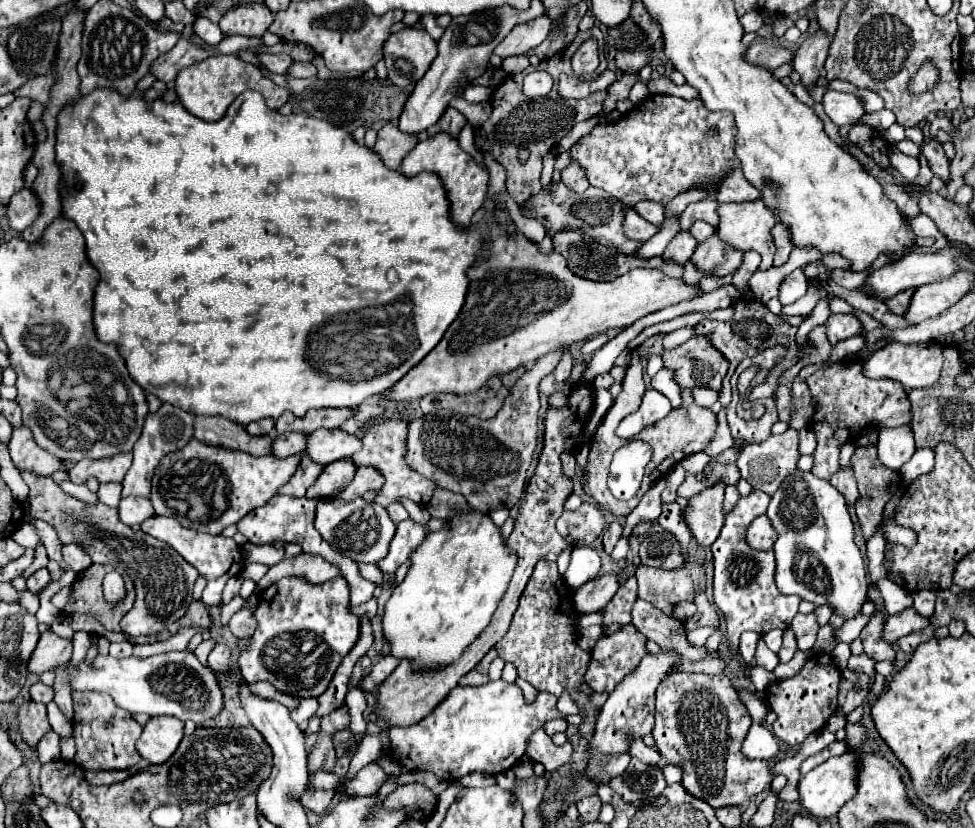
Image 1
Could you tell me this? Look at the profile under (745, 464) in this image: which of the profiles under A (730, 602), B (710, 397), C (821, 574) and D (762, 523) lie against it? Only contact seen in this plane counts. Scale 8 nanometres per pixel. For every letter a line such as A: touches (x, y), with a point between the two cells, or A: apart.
A: touches (762, 491)
B: apart
C: touches (783, 480)
D: apart

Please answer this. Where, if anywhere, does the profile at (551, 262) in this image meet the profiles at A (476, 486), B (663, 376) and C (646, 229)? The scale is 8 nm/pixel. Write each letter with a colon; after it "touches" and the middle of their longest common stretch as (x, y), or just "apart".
A: touches (544, 354)
B: apart
C: apart

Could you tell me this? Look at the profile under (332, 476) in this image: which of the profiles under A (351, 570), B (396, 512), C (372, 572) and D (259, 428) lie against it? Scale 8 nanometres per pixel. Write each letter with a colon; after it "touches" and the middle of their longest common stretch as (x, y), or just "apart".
A: touches (311, 498)
B: apart
C: apart
D: apart

